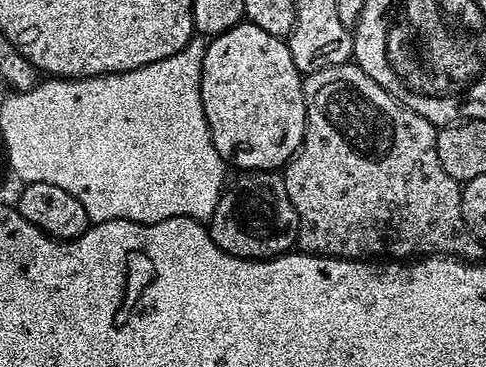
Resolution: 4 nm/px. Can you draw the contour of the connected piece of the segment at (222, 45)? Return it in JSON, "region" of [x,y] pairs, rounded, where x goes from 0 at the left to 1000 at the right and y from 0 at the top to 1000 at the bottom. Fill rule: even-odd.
{"region":[[[508,57],[442,98],[420,139],[412,262],[440,406],[449,406],[463,447],[477,452],[479,444],[502,471],[564,466],[609,425],[626,381],[634,300],[626,272],[626,218],[578,98],[547,90],[547,79],[531,79],[531,68]]]}

